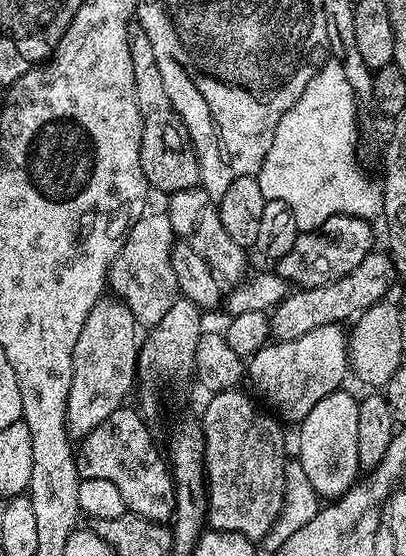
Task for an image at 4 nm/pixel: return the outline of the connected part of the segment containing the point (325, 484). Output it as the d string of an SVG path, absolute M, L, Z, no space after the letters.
M338 389L323 397L297 427L296 458L315 493L323 499L347 492L361 473L357 455L359 401L345 390Z

